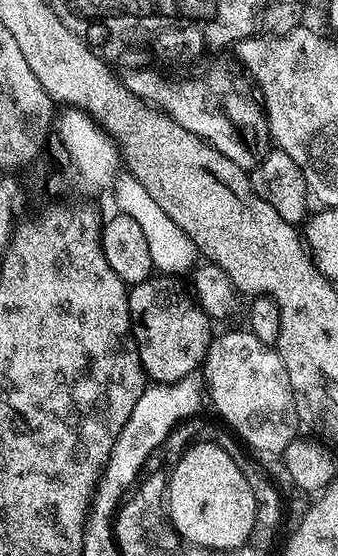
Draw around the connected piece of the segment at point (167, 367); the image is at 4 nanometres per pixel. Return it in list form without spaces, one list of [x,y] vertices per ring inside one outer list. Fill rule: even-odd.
[[[154,275],[129,289],[133,338],[146,378],[153,383],[178,381],[196,374],[209,354],[211,318],[198,304],[196,296],[179,282],[176,276]]]

